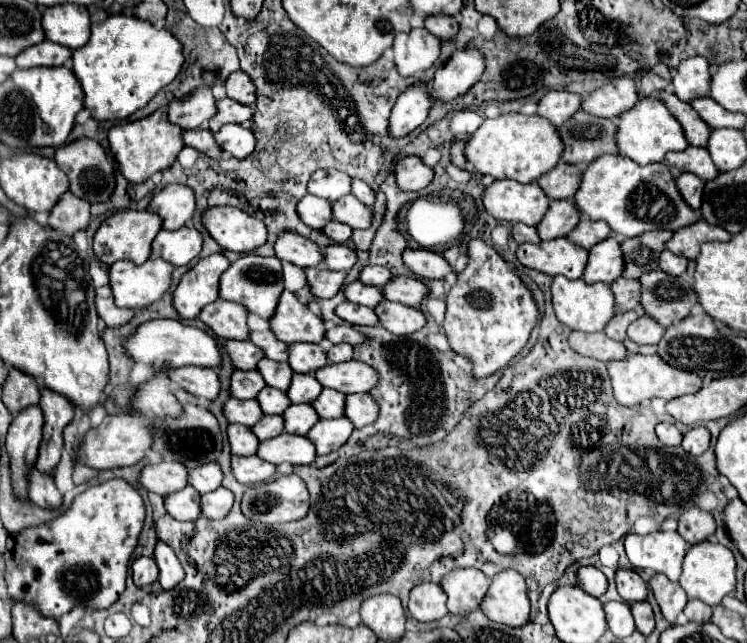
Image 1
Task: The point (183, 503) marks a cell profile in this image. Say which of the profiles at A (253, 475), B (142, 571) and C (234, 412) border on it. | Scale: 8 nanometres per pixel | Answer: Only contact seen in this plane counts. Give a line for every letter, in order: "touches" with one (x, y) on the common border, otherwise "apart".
A: apart
B: apart
C: apart

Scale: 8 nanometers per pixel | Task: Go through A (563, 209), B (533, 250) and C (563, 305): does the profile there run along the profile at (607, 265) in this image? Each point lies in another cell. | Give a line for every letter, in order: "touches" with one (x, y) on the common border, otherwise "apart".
A: apart
B: touches (586, 263)
C: touches (595, 281)

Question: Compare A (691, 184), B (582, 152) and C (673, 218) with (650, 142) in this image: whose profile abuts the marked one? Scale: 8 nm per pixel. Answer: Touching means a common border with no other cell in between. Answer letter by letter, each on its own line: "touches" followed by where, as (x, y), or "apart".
A: apart
B: touches (616, 140)
C: touches (638, 162)

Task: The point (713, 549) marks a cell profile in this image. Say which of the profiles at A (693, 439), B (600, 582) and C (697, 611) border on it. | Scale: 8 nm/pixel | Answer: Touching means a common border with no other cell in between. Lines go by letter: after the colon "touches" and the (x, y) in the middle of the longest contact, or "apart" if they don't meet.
A: apart
B: apart
C: touches (701, 601)

